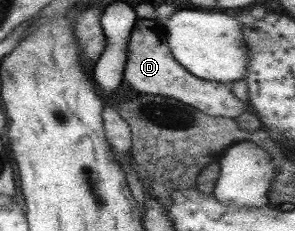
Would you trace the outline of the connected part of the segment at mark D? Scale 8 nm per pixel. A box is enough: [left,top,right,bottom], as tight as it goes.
[123,18,250,119]

